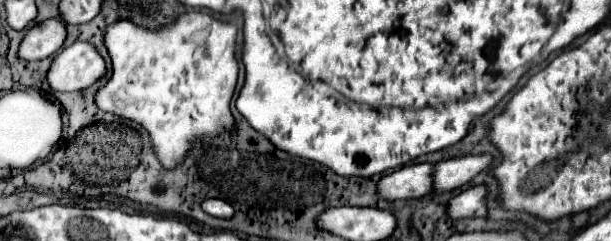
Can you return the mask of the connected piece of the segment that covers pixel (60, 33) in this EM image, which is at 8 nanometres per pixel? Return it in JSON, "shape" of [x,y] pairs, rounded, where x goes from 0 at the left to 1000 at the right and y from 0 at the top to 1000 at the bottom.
{"shape":[[[77,79],[51,112],[28,212],[28,237],[38,253],[64,253],[80,228],[90,228],[110,154],[106,104],[97,79]]]}

